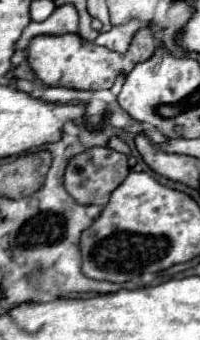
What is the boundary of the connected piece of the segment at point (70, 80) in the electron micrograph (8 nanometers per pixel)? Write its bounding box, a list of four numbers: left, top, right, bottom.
[28,29,156,91]

